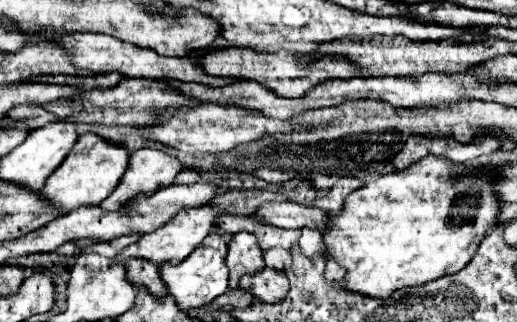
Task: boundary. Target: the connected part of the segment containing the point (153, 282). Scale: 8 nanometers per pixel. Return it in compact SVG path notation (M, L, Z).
M143 258L127 260L125 270L127 270L127 280L133 286L147 288L147 292L155 298L163 298L167 294L167 290L163 290L163 282L159 282L159 268L153 262L143 262Z

